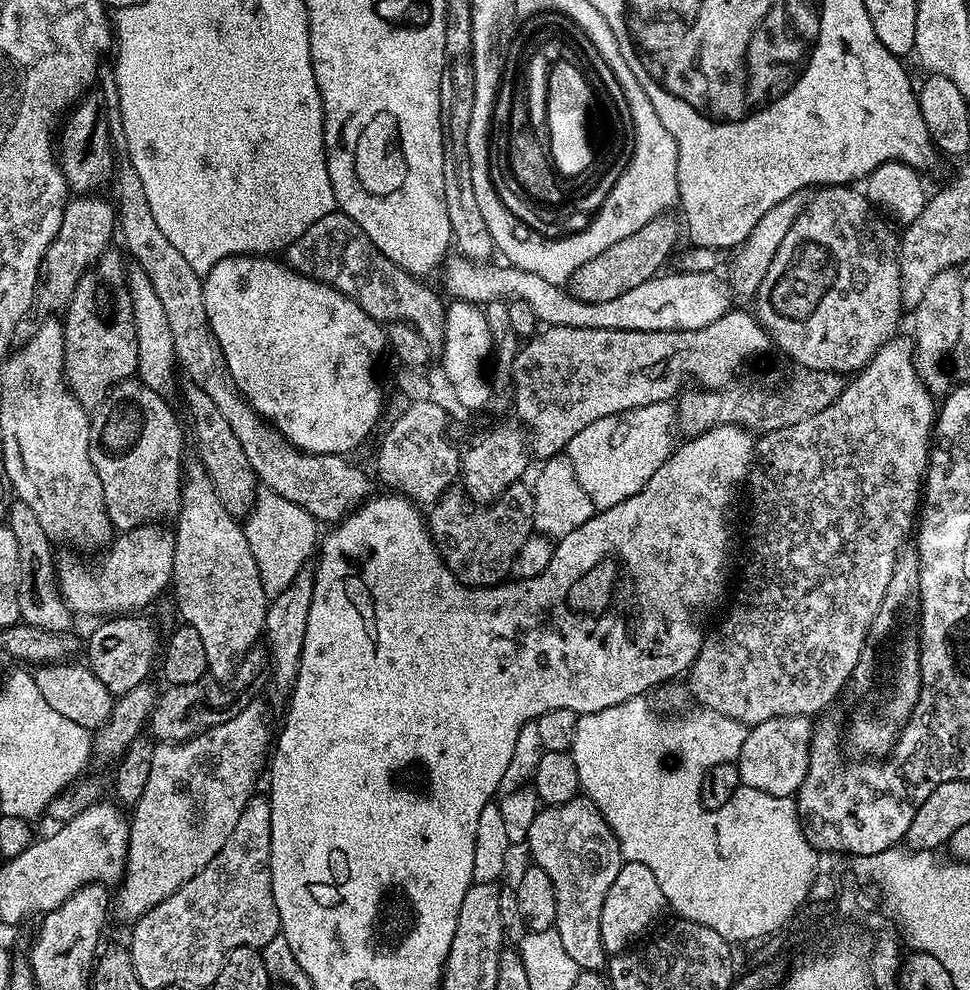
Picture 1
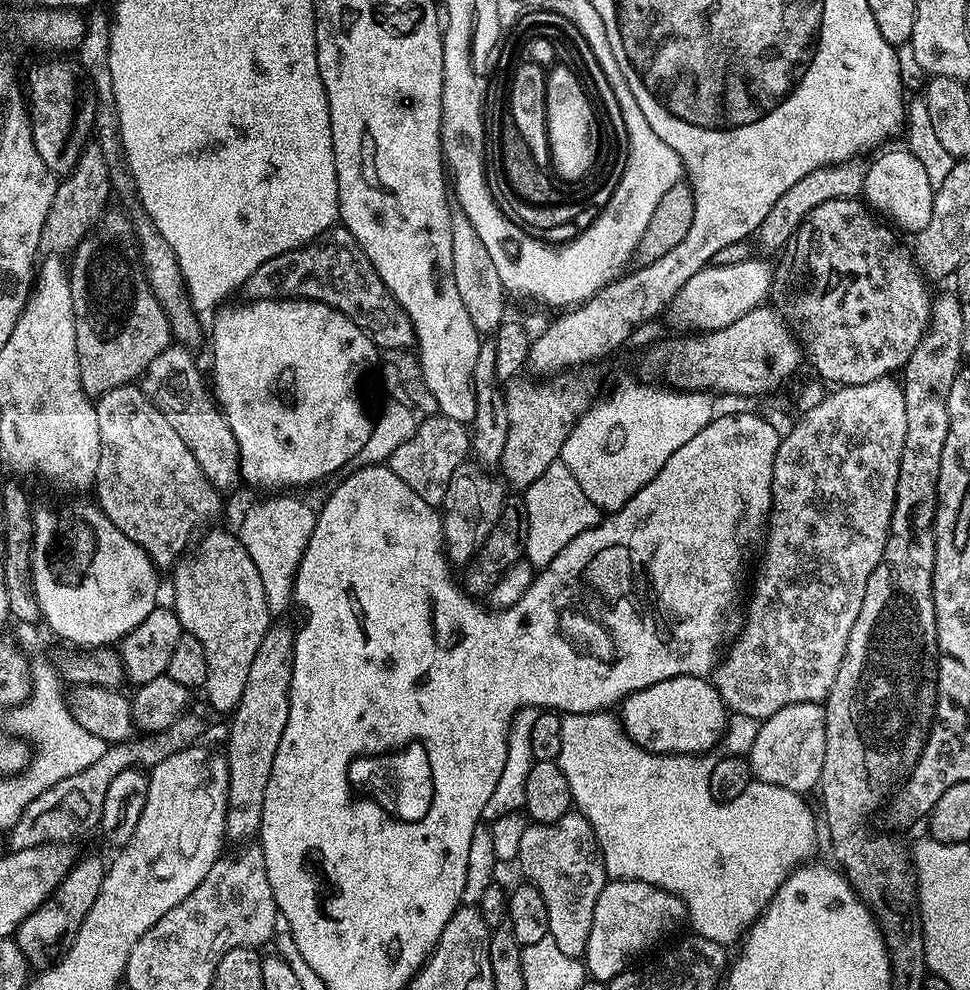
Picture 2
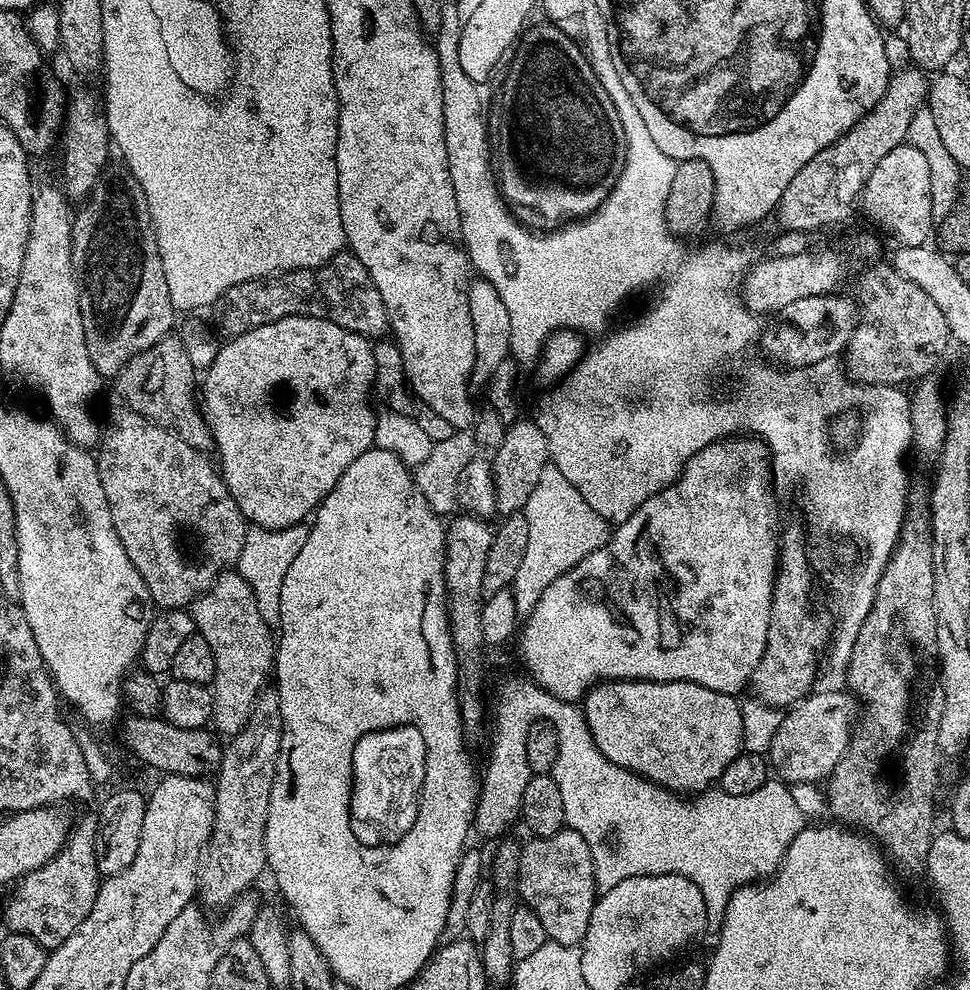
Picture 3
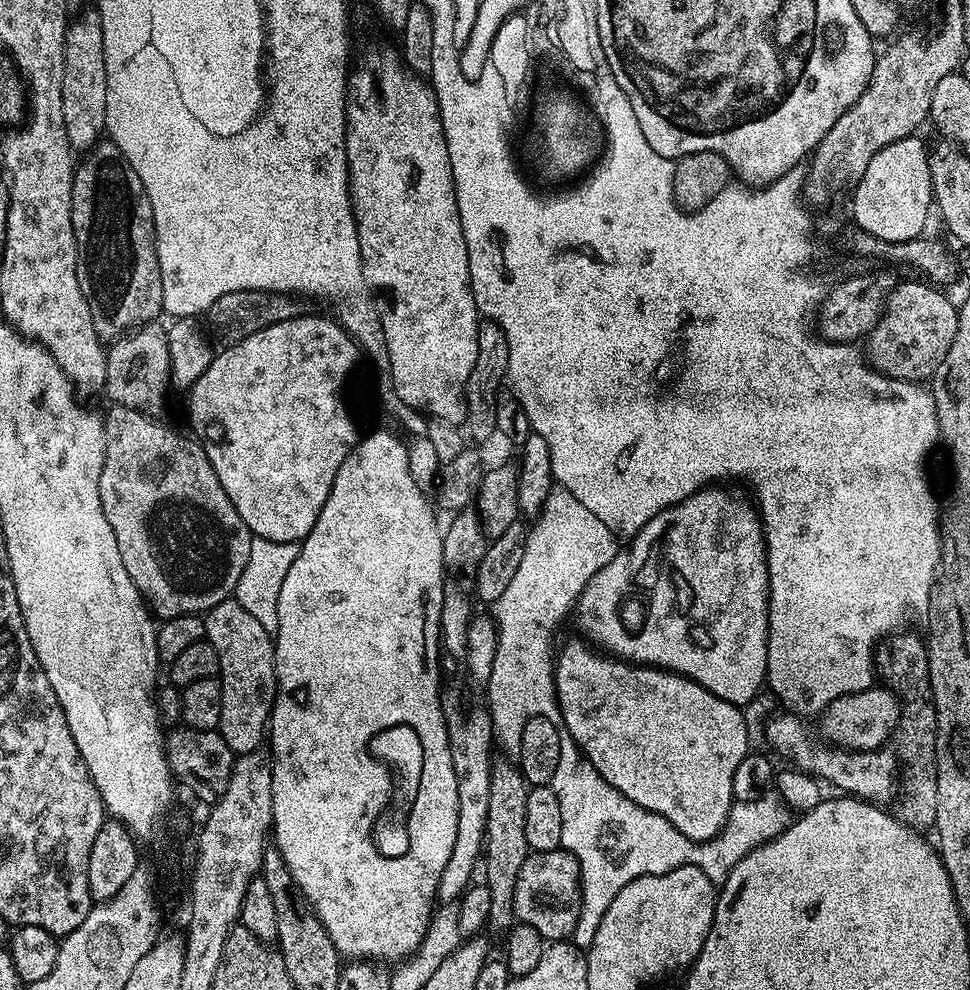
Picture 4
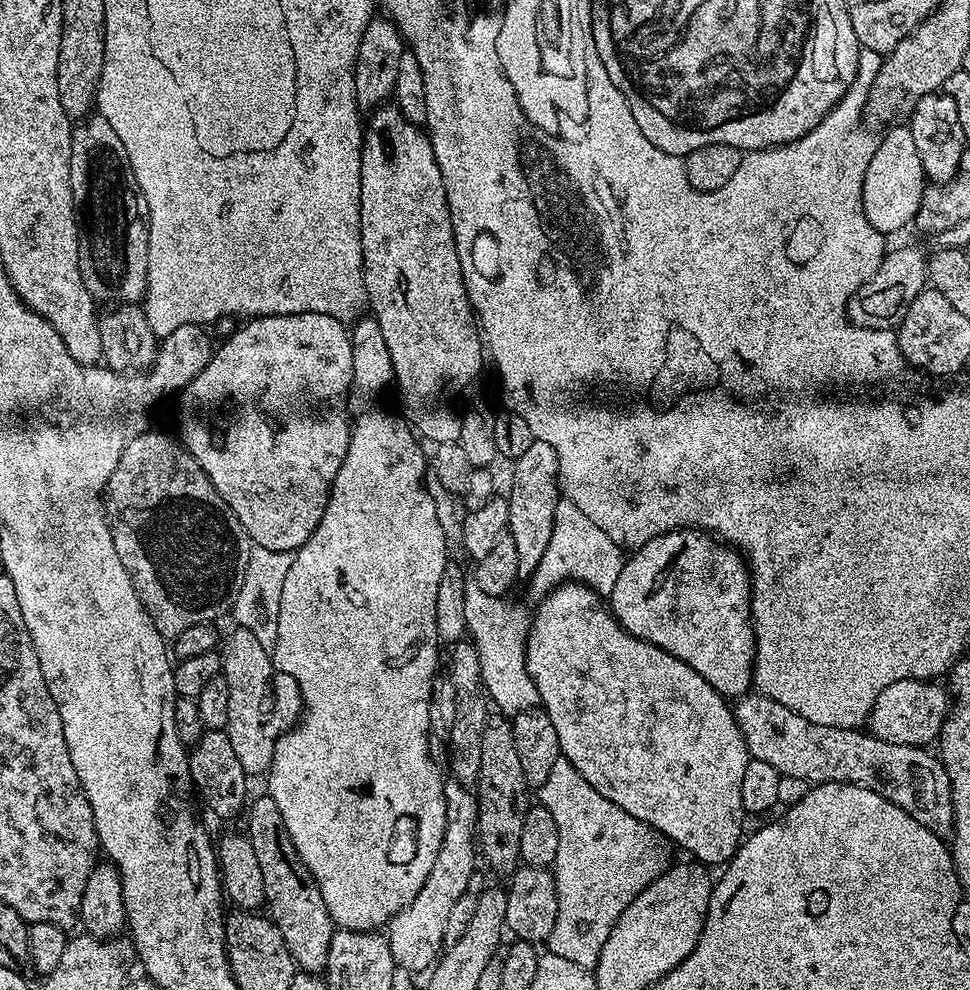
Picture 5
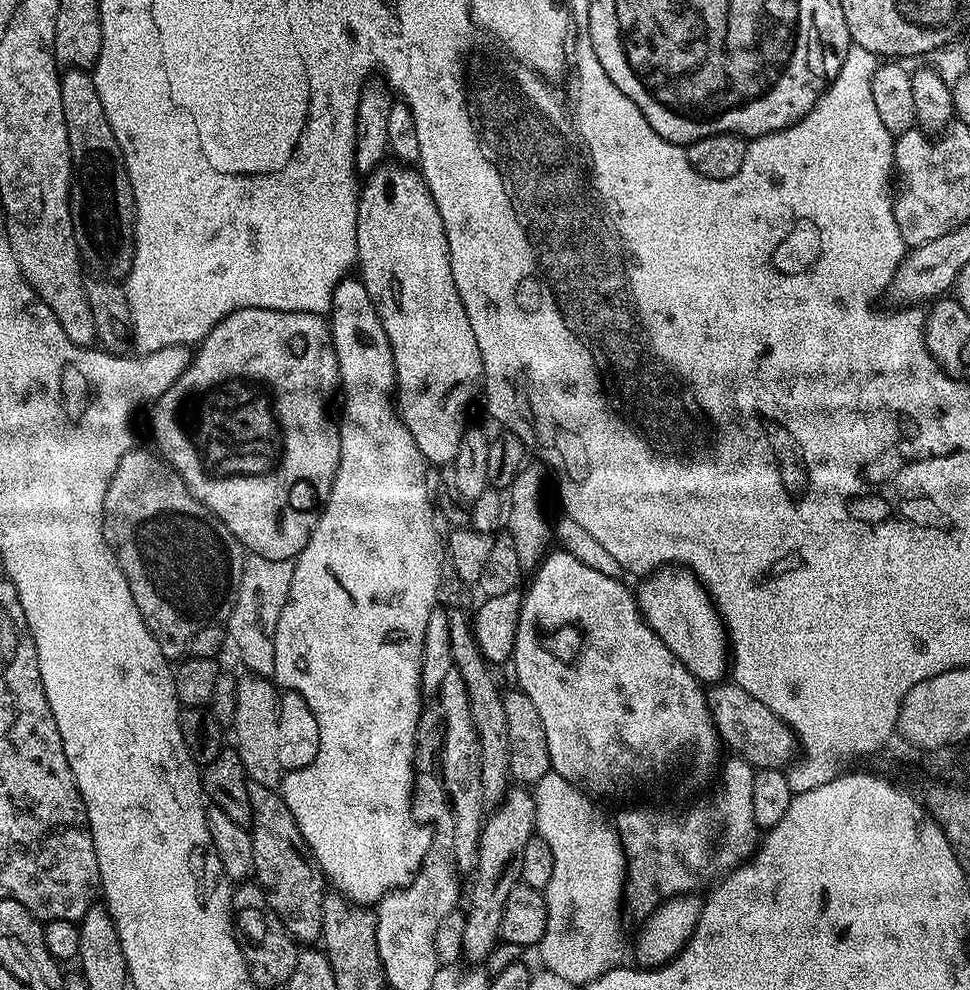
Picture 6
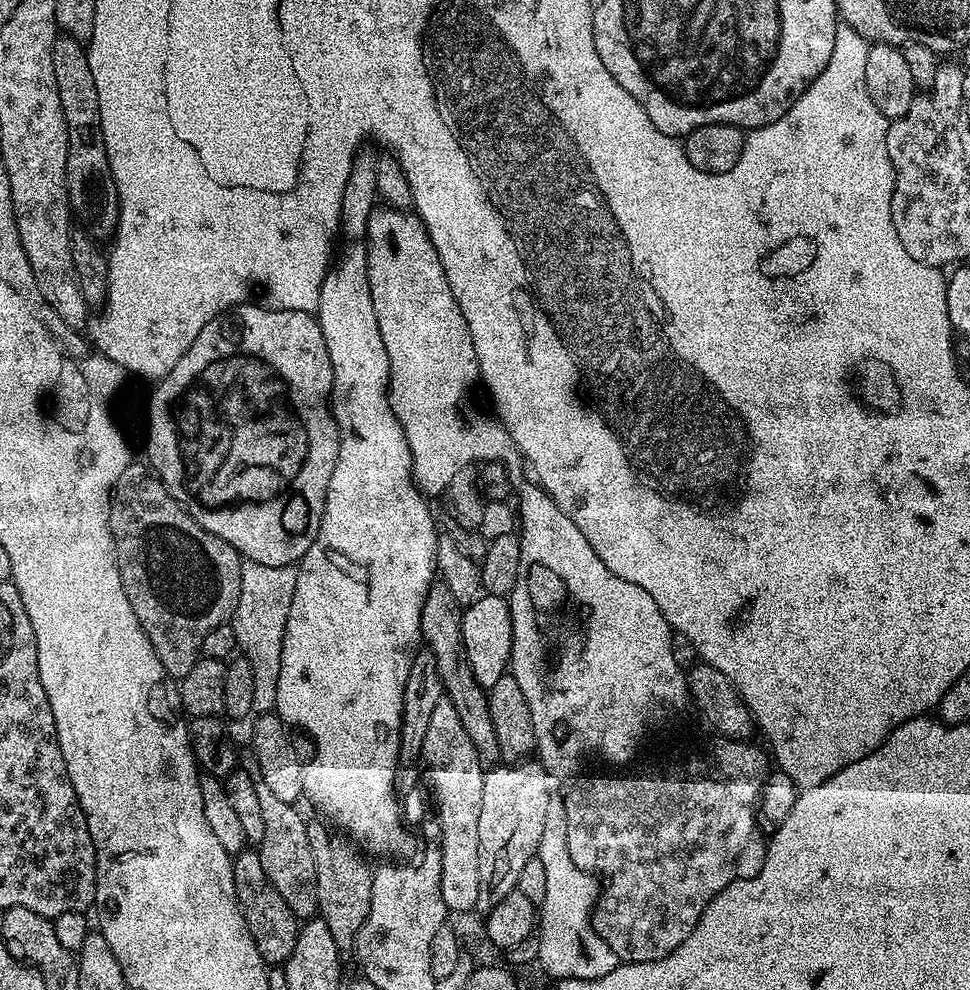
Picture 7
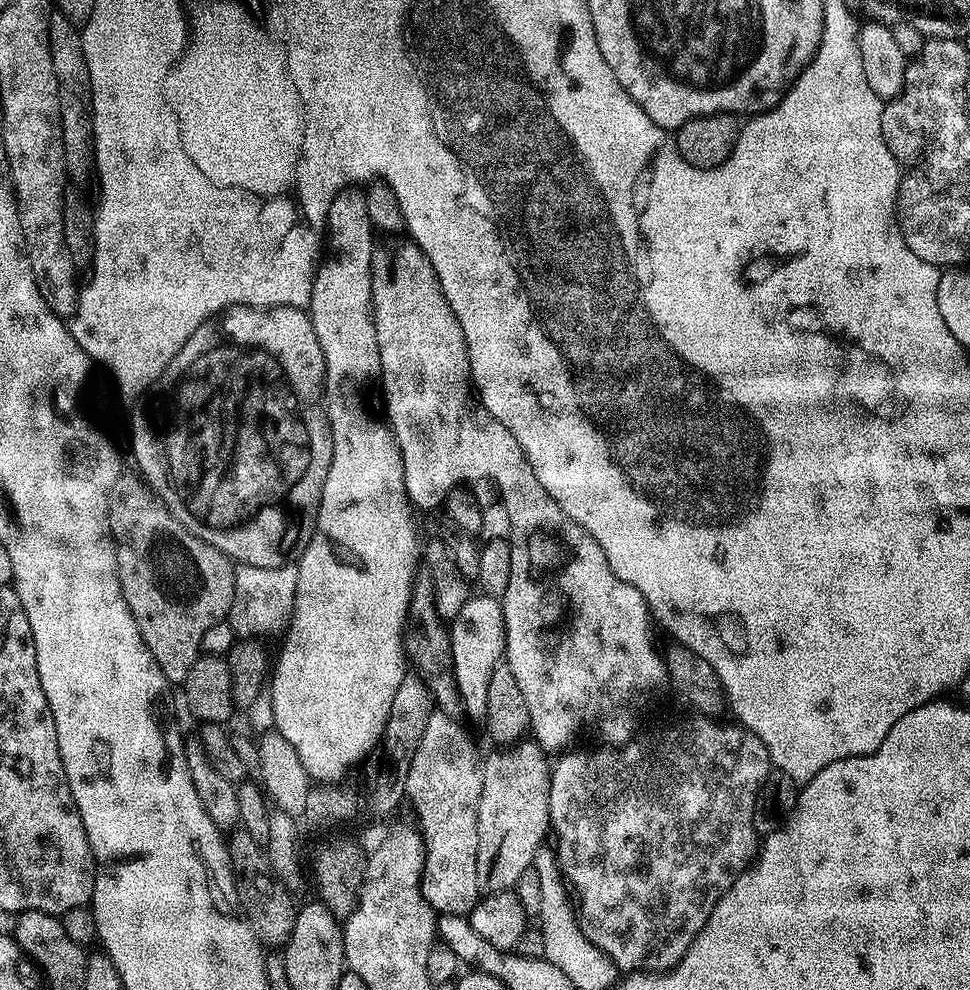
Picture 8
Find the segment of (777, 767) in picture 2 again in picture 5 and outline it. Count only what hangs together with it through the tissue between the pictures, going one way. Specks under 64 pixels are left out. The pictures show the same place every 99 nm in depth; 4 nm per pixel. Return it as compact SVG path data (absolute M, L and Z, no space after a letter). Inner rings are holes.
M903 680L886 686L878 694L872 712L866 721L871 735L882 742L924 748L928 743L939 741L940 731L950 711L950 693L943 683L926 680Z

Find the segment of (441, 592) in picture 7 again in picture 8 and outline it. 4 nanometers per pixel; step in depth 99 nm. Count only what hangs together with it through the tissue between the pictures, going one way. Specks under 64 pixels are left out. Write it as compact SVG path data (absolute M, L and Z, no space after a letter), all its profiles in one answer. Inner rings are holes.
M427 570L417 571L412 578L412 603L410 605L410 623L407 625L404 638L404 655L411 671L415 673L432 696L432 703L447 716L459 717L462 712L460 694L455 684L452 669L451 638L449 629L442 623L436 613L432 575Z

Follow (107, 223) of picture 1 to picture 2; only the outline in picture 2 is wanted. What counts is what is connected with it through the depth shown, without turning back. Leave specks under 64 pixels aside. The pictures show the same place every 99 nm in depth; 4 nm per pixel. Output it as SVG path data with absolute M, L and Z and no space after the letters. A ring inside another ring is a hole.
M89 142L80 151L78 162L71 172L57 183L54 202L50 202L50 214L46 214L42 230L41 249L56 258L64 258L75 252L76 247L95 229L109 207L108 196L112 195L112 179L108 176L106 158L99 146Z

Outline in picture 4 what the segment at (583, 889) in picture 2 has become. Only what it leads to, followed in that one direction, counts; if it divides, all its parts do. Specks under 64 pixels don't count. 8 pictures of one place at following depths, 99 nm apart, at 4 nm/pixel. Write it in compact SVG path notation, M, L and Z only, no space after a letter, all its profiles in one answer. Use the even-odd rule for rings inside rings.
M532 852L518 870L518 886L514 886L516 920L534 926L545 942L569 939L580 913L580 867L569 852Z

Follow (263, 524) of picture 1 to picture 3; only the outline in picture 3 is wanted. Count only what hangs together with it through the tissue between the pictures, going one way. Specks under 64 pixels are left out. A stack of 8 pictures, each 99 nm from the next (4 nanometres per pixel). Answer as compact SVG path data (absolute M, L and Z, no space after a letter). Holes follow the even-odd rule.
M307 523L295 524L289 528L258 528L249 527L246 542L240 551L238 571L240 576L246 578L254 600L258 602L258 610L269 626L280 623L282 610L282 581L286 579L294 558L298 558L302 546L308 541L309 525Z

